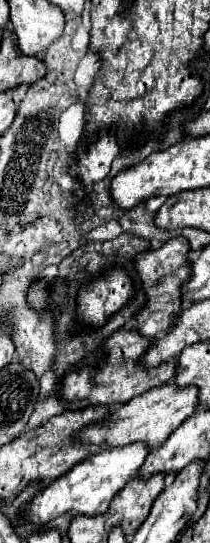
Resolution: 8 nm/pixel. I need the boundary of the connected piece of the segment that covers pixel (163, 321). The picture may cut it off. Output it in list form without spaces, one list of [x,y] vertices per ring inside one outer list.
[[[181,236],[171,238],[169,242],[165,242],[159,250],[151,250],[147,254],[139,254],[135,260],[135,268],[141,276],[143,288],[147,292],[147,304],[145,308],[141,308],[135,316],[135,324],[139,328],[139,332],[145,338],[157,338],[165,332],[171,330],[171,326],[175,326],[175,318],[179,314],[179,310],[183,310],[183,300],[181,300],[181,288],[183,284],[191,278],[191,262],[189,262],[189,242]]]

